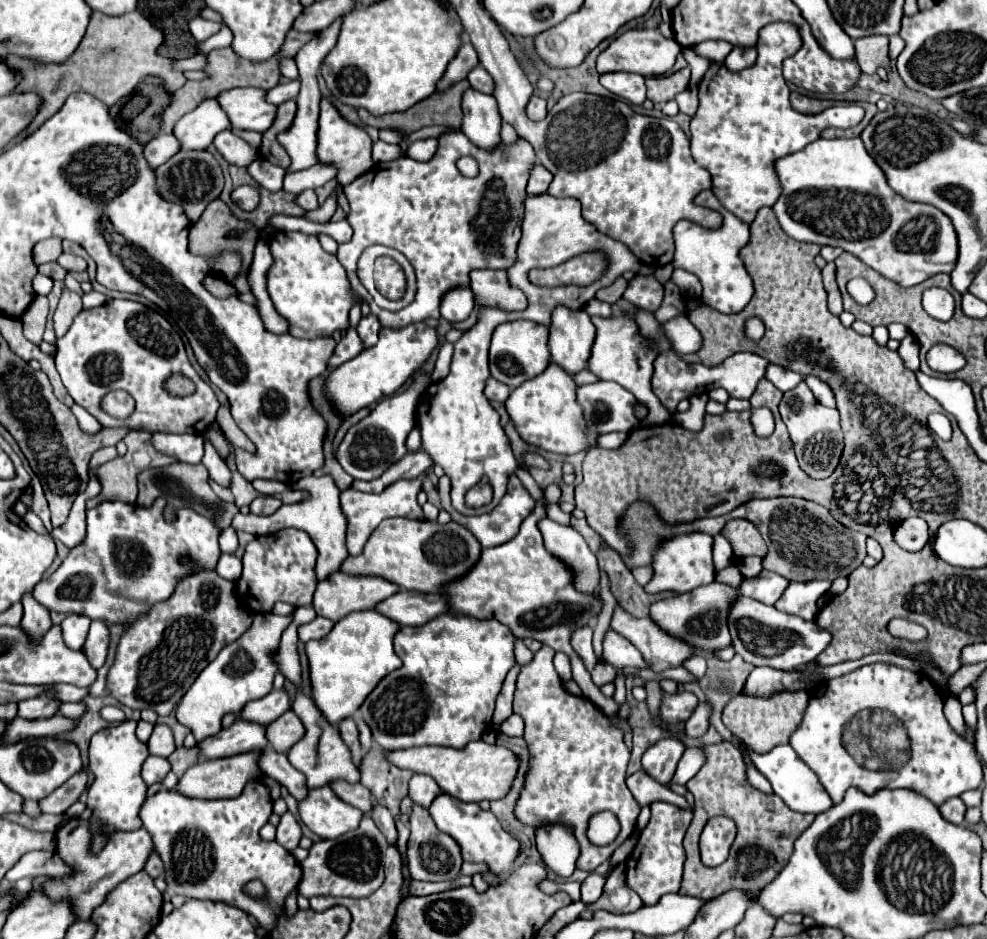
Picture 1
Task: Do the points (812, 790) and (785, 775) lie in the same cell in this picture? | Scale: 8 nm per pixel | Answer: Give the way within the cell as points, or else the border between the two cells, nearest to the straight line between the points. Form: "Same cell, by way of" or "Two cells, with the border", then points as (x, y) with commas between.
Same cell, by way of (798, 787)

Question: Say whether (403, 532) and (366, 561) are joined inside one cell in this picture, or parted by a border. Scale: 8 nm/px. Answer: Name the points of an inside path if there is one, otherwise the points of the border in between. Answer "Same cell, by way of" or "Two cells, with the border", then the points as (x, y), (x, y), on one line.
Same cell, by way of (394, 534)

